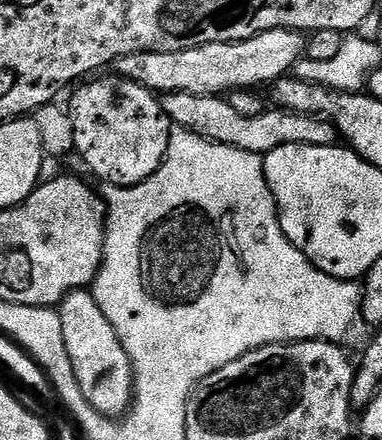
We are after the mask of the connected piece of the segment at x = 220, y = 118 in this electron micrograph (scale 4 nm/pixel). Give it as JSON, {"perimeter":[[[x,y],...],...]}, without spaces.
{"perimeter":[[[167,93],[160,98],[161,106],[170,122],[176,128],[186,129],[208,141],[214,141],[227,147],[235,147],[239,151],[251,151],[262,155],[275,151],[275,147],[288,145],[310,145],[311,147],[327,147],[339,141],[337,129],[333,122],[323,117],[292,113],[276,107],[266,108],[263,115],[255,115],[247,119],[231,107],[224,96],[187,95],[186,93]]]}

